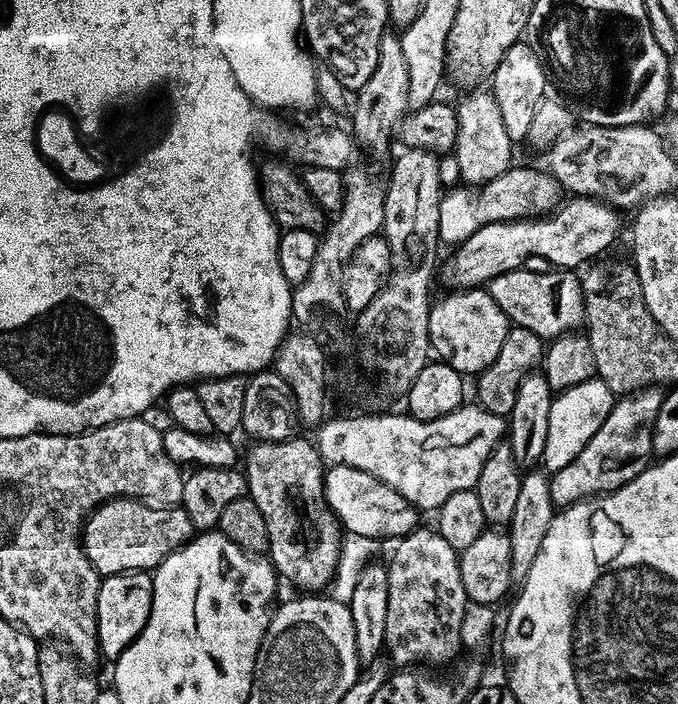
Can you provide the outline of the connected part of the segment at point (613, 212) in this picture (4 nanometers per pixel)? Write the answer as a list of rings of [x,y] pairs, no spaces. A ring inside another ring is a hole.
[[[576,196],[563,201],[543,218],[502,220],[482,226],[453,251],[442,276],[452,290],[479,288],[515,268],[525,267],[528,260],[545,260],[556,270],[576,270],[579,264],[595,261],[620,232],[621,213],[604,201],[590,196]],[[568,200],[568,201],[567,201]],[[596,256],[596,257],[595,257]],[[588,260],[588,261],[587,261]]]

